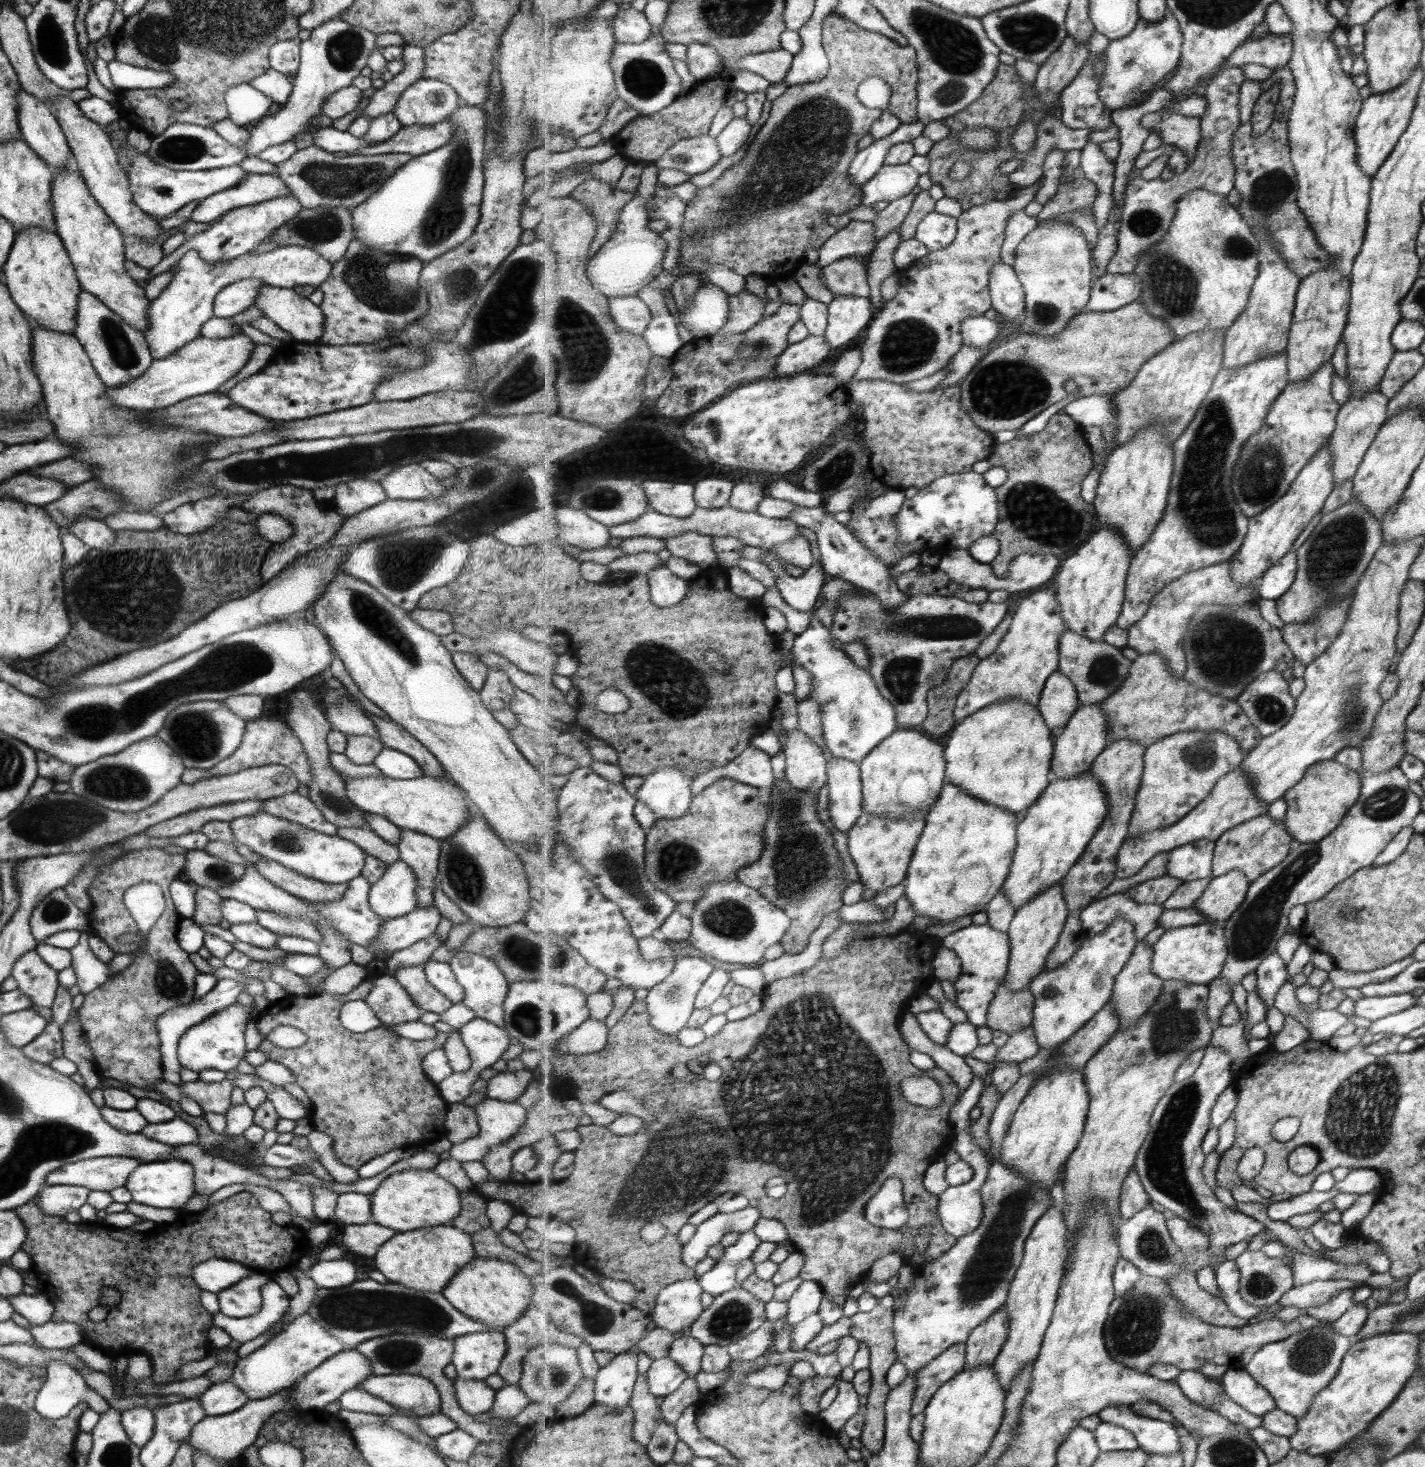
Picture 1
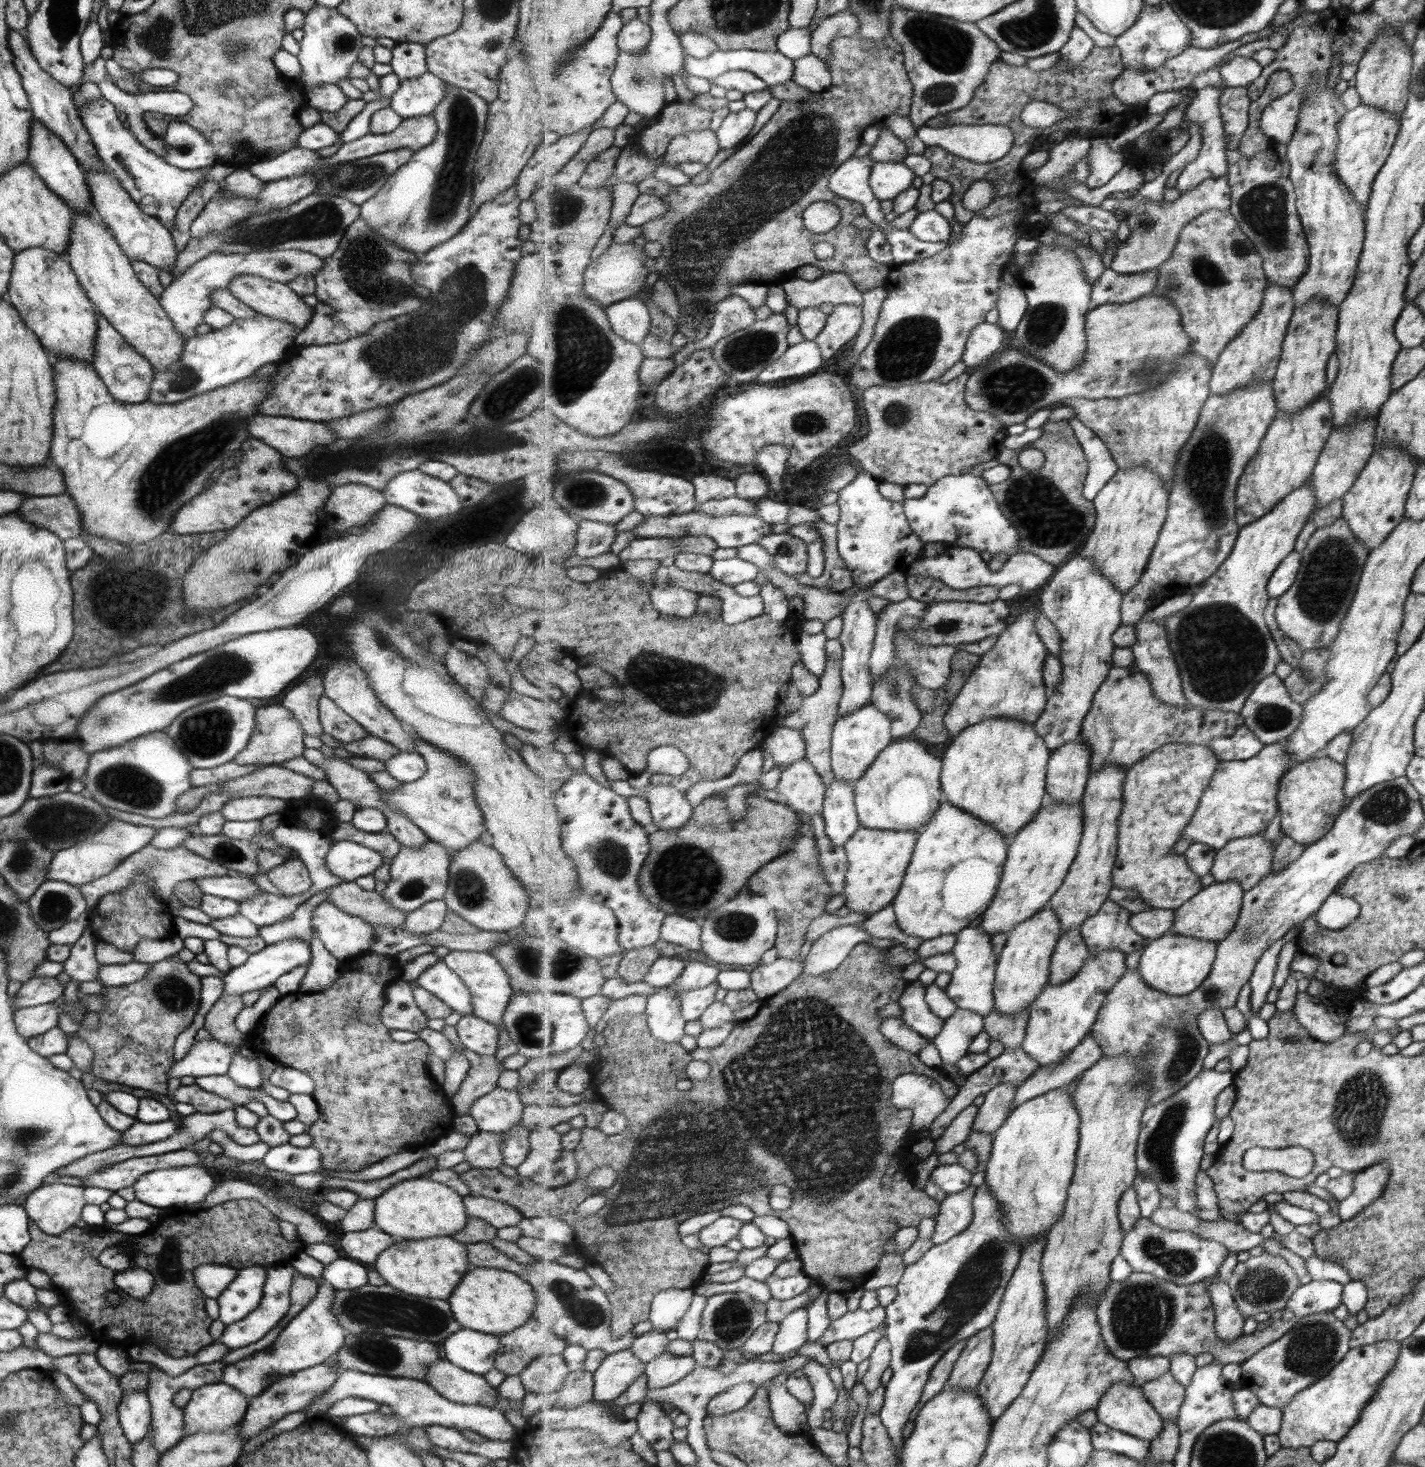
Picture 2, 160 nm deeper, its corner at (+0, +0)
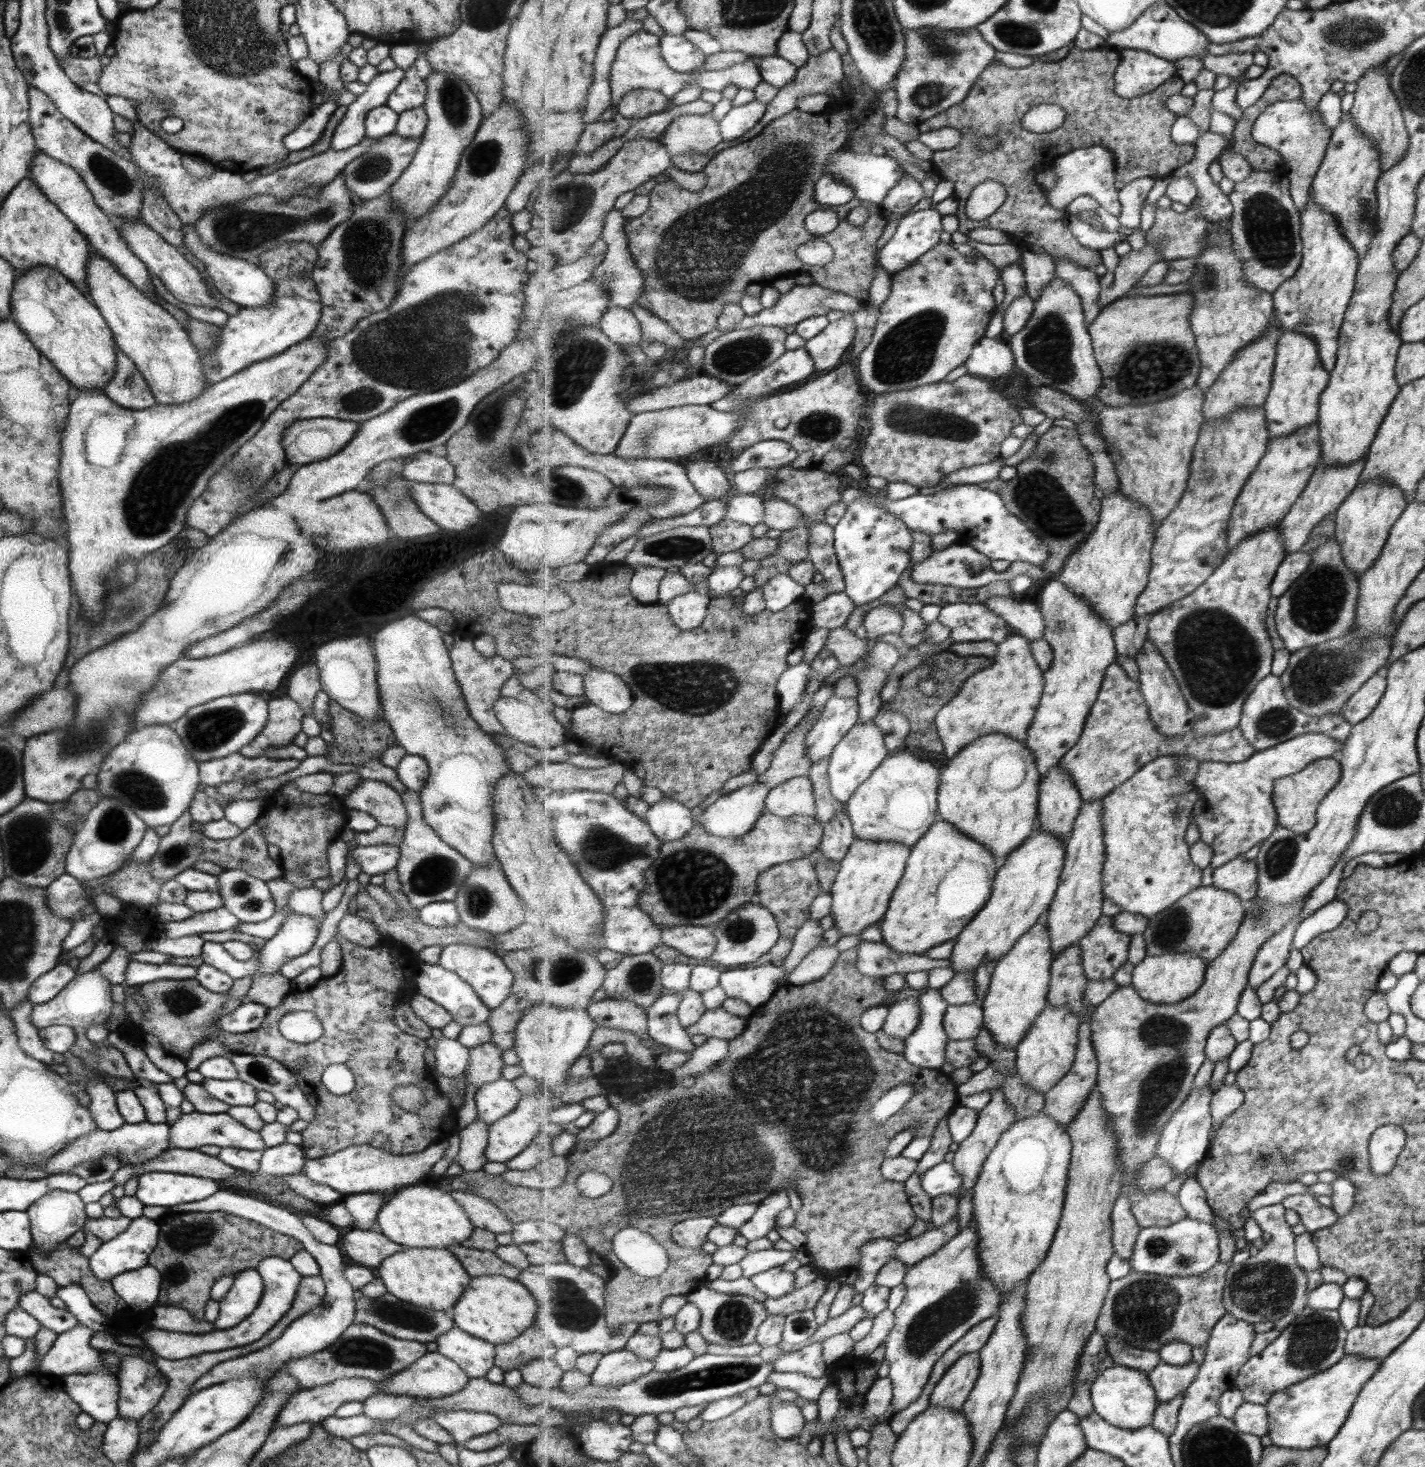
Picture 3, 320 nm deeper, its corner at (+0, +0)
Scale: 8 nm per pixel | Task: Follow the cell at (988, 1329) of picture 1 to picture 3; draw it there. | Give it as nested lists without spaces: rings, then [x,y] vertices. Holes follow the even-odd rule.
[[[980,1352],[961,1357],[934,1388],[931,1405],[962,1410],[982,1373]]]

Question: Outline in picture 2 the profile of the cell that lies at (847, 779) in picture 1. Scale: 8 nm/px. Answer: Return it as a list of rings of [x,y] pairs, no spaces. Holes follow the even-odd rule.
[[[835,781],[829,786],[822,812],[826,833],[835,846],[844,846],[862,826],[855,802],[856,783]]]

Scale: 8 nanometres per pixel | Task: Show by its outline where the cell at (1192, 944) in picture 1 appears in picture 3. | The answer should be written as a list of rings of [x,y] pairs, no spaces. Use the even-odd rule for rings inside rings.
[[[1165,952],[1161,956],[1147,955],[1147,958],[1134,966],[1132,971],[1132,985],[1139,991],[1141,998],[1153,1004],[1175,1004],[1193,996],[1206,981],[1208,963],[1194,952]]]

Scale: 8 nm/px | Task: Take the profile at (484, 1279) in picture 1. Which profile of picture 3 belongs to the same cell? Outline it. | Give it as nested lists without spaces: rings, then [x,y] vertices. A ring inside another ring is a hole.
[[[499,1275],[470,1278],[467,1288],[450,1310],[454,1326],[475,1338],[497,1346],[517,1338],[534,1324],[536,1304],[534,1298],[517,1280]]]

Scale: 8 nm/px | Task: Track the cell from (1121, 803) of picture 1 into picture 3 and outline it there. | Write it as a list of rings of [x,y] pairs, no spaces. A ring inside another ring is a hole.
[[[1098,798],[1098,800],[1084,803],[1082,812],[1076,818],[1074,829],[1066,841],[1066,861],[1062,881],[1047,912],[1047,924],[1054,955],[1082,940],[1103,917],[1101,906],[1103,906],[1102,900],[1105,900],[1105,895],[1102,891],[1104,887],[1102,872],[1104,862],[1107,860],[1105,827],[1102,817],[1103,801],[1104,798]]]

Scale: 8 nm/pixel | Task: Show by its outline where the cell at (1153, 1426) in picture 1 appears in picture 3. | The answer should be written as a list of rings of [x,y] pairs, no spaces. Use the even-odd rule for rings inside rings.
[[[1115,1365],[1101,1372],[1090,1389],[1094,1410],[1109,1424],[1127,1430],[1137,1430],[1153,1424],[1159,1400],[1146,1372]]]

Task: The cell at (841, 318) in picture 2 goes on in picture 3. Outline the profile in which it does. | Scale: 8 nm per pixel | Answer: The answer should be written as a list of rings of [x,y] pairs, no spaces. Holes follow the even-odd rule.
[[[847,314],[842,320],[830,321],[821,334],[810,338],[804,347],[813,357],[816,370],[833,370],[854,344],[856,332],[853,314]]]

